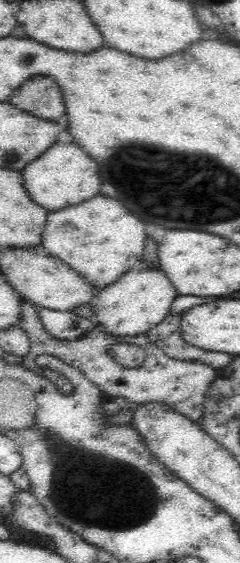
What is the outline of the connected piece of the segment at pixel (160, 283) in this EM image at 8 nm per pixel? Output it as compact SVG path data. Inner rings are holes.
M137 268L128 270L118 281L106 285L99 290L92 300L90 307L98 324L106 332L115 336L134 336L146 334L148 329L158 325L170 314L172 301L176 299L177 291L168 276L158 268Z

